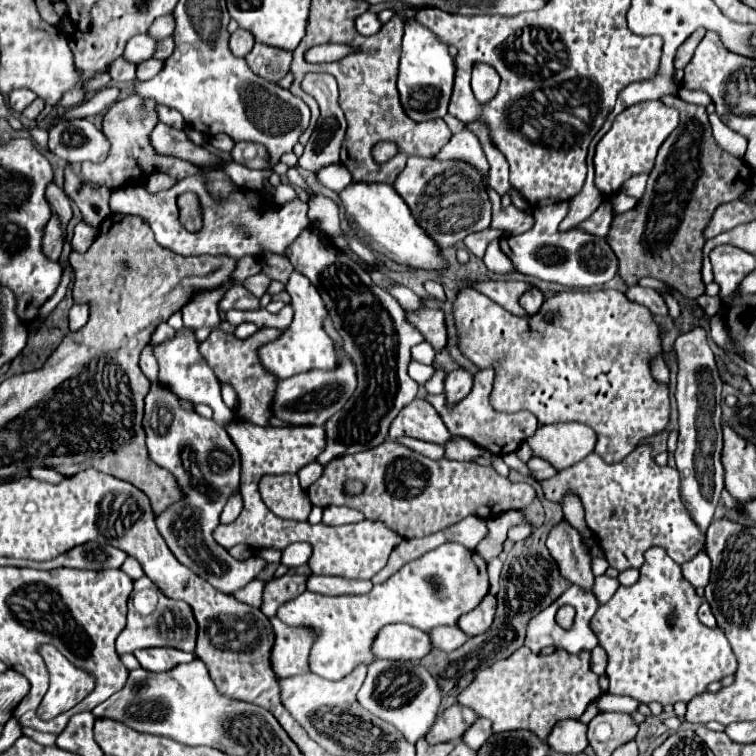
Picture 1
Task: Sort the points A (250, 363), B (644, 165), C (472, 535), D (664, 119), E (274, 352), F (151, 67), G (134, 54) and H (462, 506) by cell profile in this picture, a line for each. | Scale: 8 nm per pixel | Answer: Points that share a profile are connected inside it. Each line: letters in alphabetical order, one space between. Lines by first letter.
A
B D
C
E
F
G
H

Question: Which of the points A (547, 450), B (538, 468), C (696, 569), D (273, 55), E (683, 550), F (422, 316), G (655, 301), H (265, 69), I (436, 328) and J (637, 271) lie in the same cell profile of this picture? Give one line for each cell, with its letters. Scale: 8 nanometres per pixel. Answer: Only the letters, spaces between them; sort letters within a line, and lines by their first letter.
A
B
C
D H
E
F I
G
J

